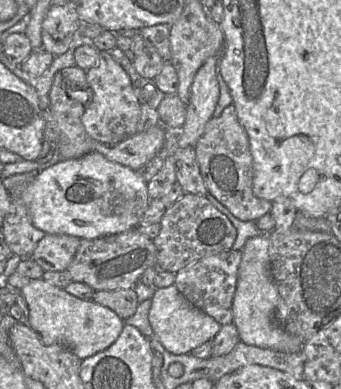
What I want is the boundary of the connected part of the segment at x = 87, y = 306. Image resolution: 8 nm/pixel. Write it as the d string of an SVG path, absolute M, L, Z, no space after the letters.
M43 279L30 280L22 289L29 309L28 325L46 345L60 344L81 360L110 347L125 325L114 311L93 300L84 301Z

